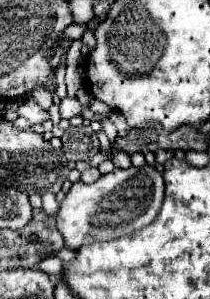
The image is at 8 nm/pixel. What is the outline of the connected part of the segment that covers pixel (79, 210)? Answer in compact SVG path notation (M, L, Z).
M142 165L142 167L114 169L108 175L100 175L100 179L90 183L90 185L82 183L82 181L76 181L72 185L72 189L68 191L66 199L60 203L60 209L58 209L58 231L62 233L64 243L74 251L86 243L118 239L122 235L128 235L132 231L146 227L158 215L162 199L164 199L164 179L156 167Z

